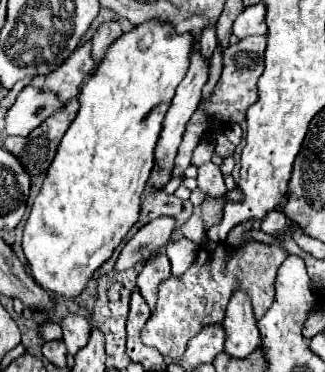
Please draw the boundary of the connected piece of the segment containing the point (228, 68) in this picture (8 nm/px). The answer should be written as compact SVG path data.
M248 36L248 38L240 40L238 44L228 46L224 50L222 76L220 76L212 96L206 98L206 100L200 100L198 110L192 114L192 118L186 124L186 130L184 130L184 136L182 136L182 142L180 142L176 160L174 160L172 178L182 176L184 170L190 166L192 152L202 142L202 136L206 134L206 130L216 128L218 122L220 122L220 126L232 126L232 124L240 124L240 122L246 120L248 106L258 98L256 82L264 72L264 50L266 50L266 36Z

